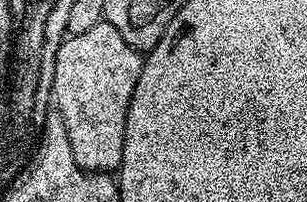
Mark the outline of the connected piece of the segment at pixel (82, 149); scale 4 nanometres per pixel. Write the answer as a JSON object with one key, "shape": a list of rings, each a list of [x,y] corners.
{"shape":[[[107,21],[95,24],[88,32],[69,34],[62,41],[55,56],[53,65],[53,86],[51,98],[56,111],[60,114],[67,128],[67,140],[71,140],[71,152],[75,152],[75,160],[85,170],[94,172],[113,172],[120,167],[123,160],[123,140],[127,124],[127,108],[131,104],[131,96],[135,92],[135,84],[139,84],[142,55]]]}

